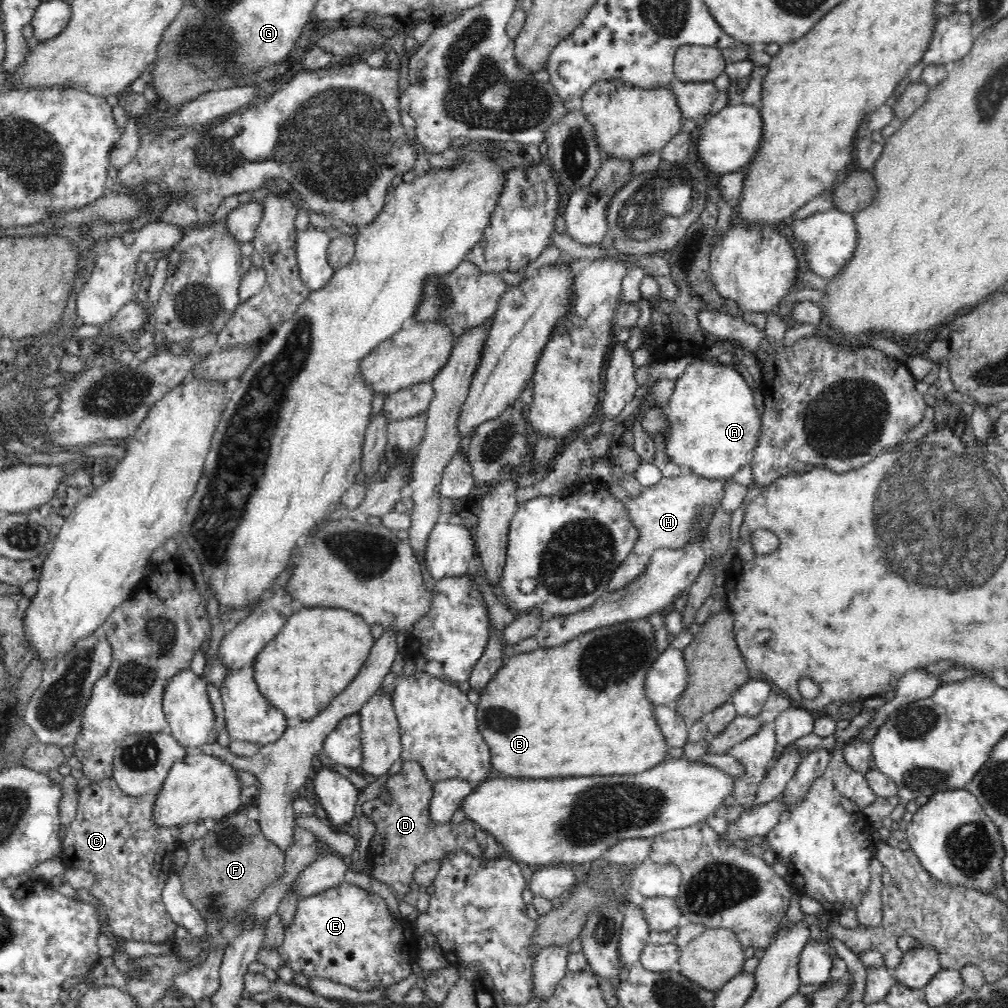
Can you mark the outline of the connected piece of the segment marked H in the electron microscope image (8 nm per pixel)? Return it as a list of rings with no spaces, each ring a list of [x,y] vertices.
[[[690,473],[688,476],[681,475],[678,478],[663,478],[655,486],[644,488],[638,495],[627,496],[620,500],[628,513],[630,523],[638,528],[638,541],[629,556],[626,556],[614,570],[606,590],[616,592],[618,588],[626,588],[638,580],[638,577],[646,572],[654,551],[661,548],[683,548],[698,532],[707,534],[709,520],[706,519],[704,524],[694,524],[694,512],[697,512],[698,508],[703,508],[710,510],[707,514],[710,516],[712,511],[719,508],[720,500],[724,496],[724,484],[724,479],[707,480],[706,477]]]

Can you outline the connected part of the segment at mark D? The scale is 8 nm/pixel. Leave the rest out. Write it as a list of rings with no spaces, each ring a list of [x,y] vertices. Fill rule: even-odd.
[[[406,761],[401,769],[386,781],[386,796],[377,796],[372,802],[363,802],[363,814],[377,825],[369,848],[369,861],[376,881],[387,884],[396,895],[404,896],[410,891],[414,872],[425,863],[441,860],[456,850],[478,858],[482,848],[476,841],[474,821],[464,819],[460,824],[434,824],[429,820],[430,798],[433,784],[426,779],[418,761]]]

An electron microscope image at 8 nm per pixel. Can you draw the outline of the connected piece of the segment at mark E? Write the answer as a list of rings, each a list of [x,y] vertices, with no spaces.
[[[341,881],[335,888],[299,902],[296,916],[290,926],[285,928],[283,942],[277,951],[284,964],[295,974],[302,974],[308,980],[326,978],[356,990],[376,990],[388,988],[411,975],[420,952],[418,940],[419,936],[413,932],[413,925],[405,919],[392,916],[384,900],[369,890],[364,882]]]

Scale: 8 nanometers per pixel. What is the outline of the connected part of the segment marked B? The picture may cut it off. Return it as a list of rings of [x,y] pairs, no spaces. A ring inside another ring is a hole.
[[[641,619],[598,628],[594,632],[585,632],[558,647],[547,649],[539,646],[535,650],[514,653],[505,658],[500,670],[494,674],[494,679],[490,680],[482,691],[479,691],[480,700],[475,705],[478,731],[490,747],[492,773],[497,776],[521,779],[546,779],[552,776],[633,775],[644,772],[671,757],[673,753],[668,748],[664,734],[658,729],[658,722],[654,717],[656,706],[646,699],[645,694],[646,670],[654,664],[658,656],[660,656],[660,651],[656,650],[652,626],[646,620]]]

